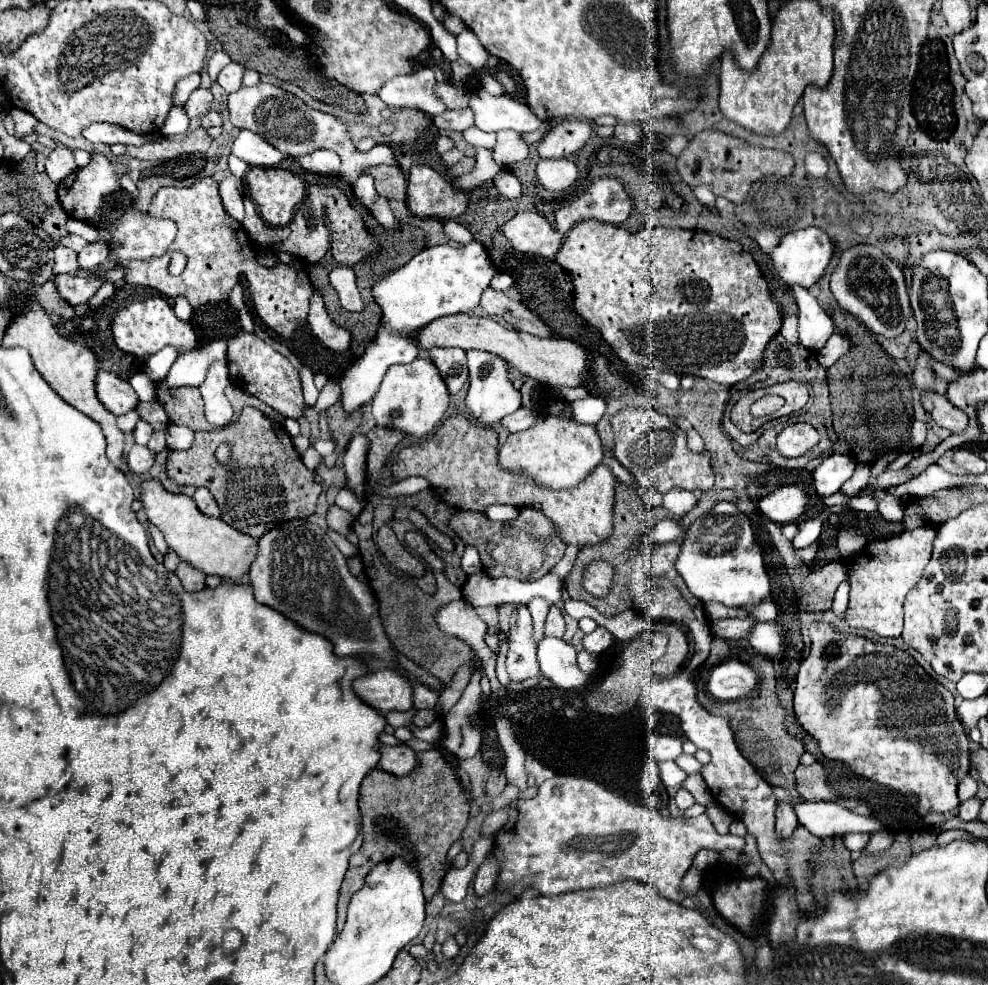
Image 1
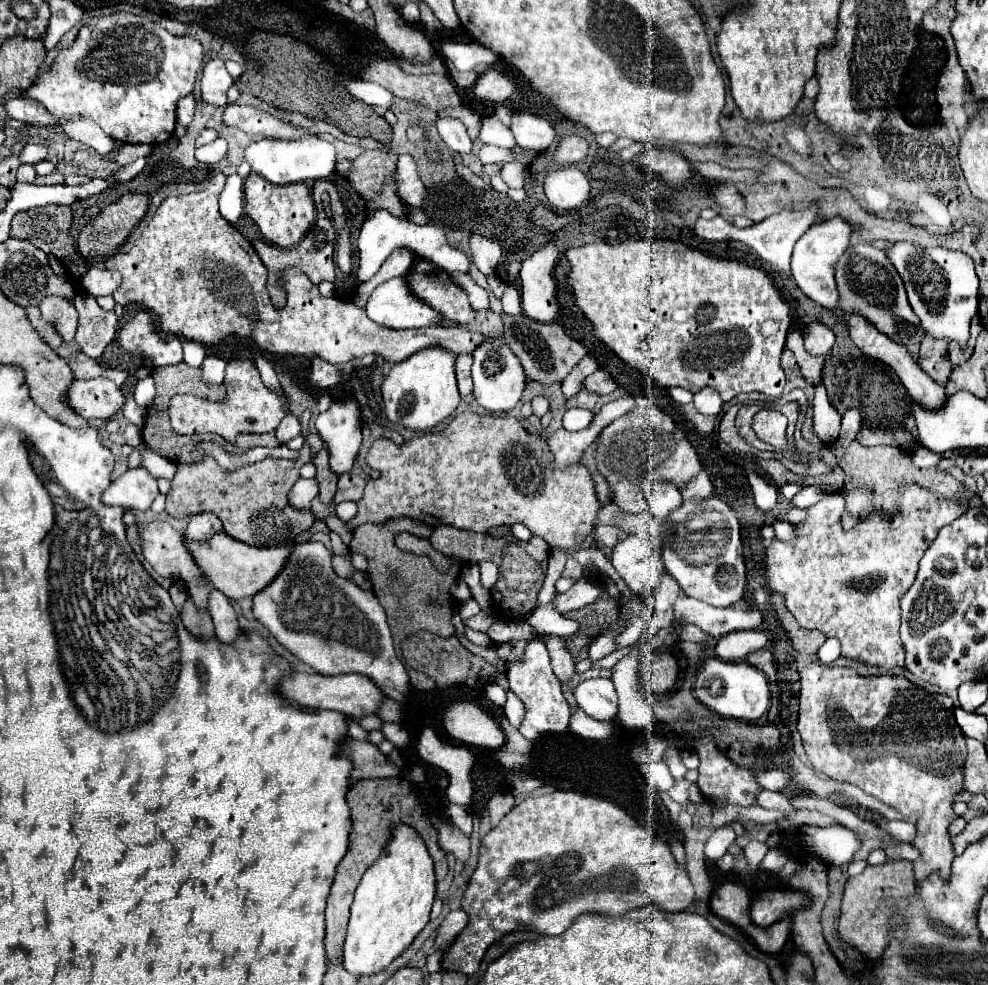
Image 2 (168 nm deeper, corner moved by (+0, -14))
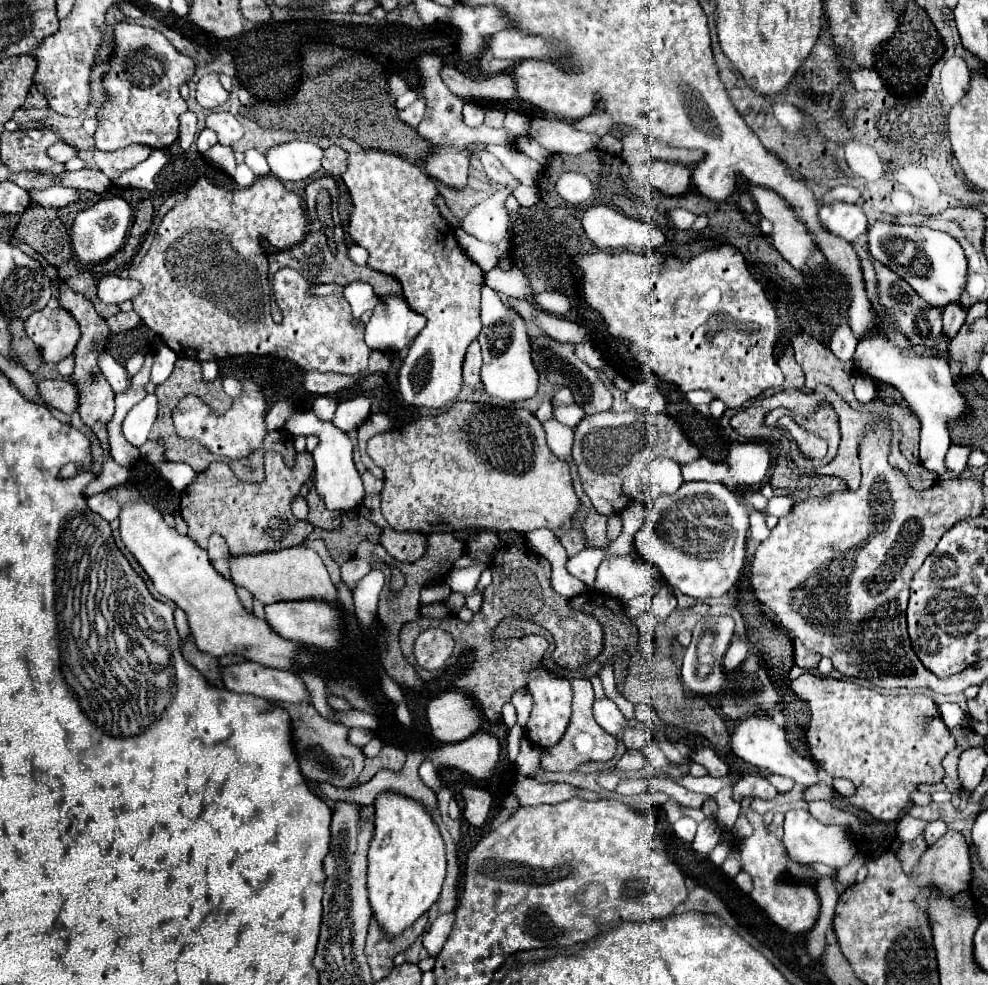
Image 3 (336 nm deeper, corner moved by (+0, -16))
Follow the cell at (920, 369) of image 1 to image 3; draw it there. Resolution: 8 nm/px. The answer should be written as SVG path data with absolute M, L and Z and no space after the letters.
M961 306L947 308L943 312L943 334L947 336L947 342L953 340L953 336L959 332L963 322L965 322L965 310Z

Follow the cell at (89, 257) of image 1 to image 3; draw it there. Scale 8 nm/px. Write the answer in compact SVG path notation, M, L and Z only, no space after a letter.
M107 274L97 282L97 296L105 304L121 304L125 300L131 300L131 296L139 292L141 284L137 284L137 280L119 278L115 274Z

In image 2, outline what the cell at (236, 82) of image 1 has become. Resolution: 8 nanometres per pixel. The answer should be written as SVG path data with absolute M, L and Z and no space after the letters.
M213 58L203 68L201 78L201 100L215 106L227 104L227 90L233 84L233 78L229 76L225 62L221 58Z

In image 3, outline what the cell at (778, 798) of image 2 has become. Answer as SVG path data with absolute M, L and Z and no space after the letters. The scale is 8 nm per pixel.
M747 774L741 782L733 786L733 800L743 802L745 798L761 798L761 800L773 800L777 796L777 790L773 784L763 776Z

